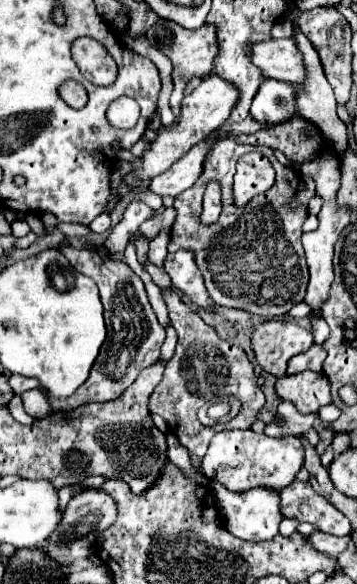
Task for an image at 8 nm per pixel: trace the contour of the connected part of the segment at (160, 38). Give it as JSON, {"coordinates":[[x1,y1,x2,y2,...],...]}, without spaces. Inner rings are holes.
{"coordinates":[[158,19,148,31,146,31,146,37,150,41,152,47,156,47,158,51,162,51,170,61,172,61,172,79,174,79,174,91,172,91,172,97,170,97,170,107,172,107,172,113,174,117,178,119,178,113,180,113,180,101,182,101,182,89,186,87,186,83,192,79,192,77,208,77,212,71,214,71,214,57,218,55,218,37,216,37,216,29,214,25,204,25,202,29,194,29,194,31,188,31,184,27,180,27,178,23,174,21,162,21]]}

